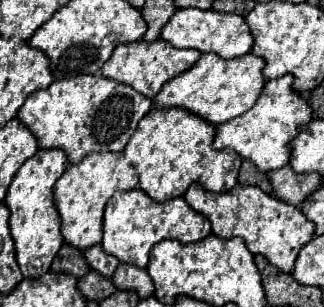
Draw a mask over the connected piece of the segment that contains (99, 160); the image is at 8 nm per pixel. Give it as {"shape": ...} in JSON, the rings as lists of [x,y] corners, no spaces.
{"shape":[[[92,153],[86,155],[82,163],[70,165],[54,185],[54,203],[58,215],[62,217],[60,233],[64,237],[64,243],[72,243],[72,247],[80,247],[80,251],[98,245],[106,201],[116,191],[130,191],[136,189],[136,185],[136,169],[124,161],[122,153]]]}

